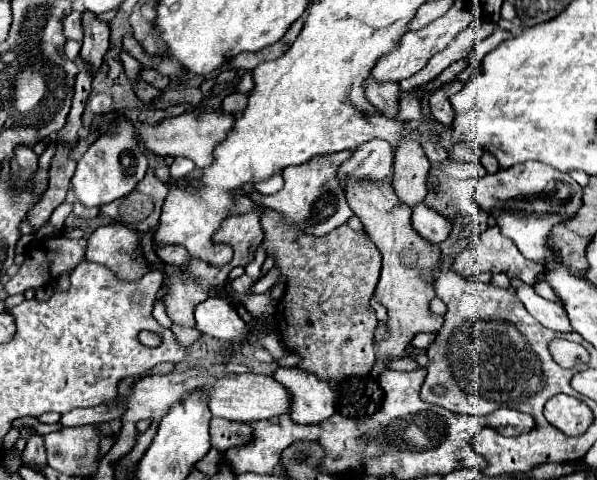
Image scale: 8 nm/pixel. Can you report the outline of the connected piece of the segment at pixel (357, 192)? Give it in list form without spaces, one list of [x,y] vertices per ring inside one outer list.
[[[349,177],[347,181],[349,181],[345,187],[347,203],[351,211],[361,219],[365,233],[371,237],[371,241],[377,245],[377,249],[383,255],[383,271],[381,271],[381,279],[375,289],[375,297],[379,299],[379,303],[387,307],[387,313],[389,313],[387,325],[389,325],[391,335],[383,343],[379,343],[379,349],[377,349],[379,367],[383,369],[385,365],[381,365],[381,359],[383,357],[405,357],[407,347],[411,347],[411,339],[419,331],[441,329],[443,317],[433,315],[429,311],[429,303],[435,297],[435,291],[433,287],[425,283],[425,279],[417,279],[417,271],[421,271],[421,267],[439,267],[441,255],[439,255],[437,245],[425,243],[425,239],[421,239],[411,229],[411,223],[409,223],[411,209],[399,201],[399,197],[395,195],[387,179],[369,181],[369,179]]]

